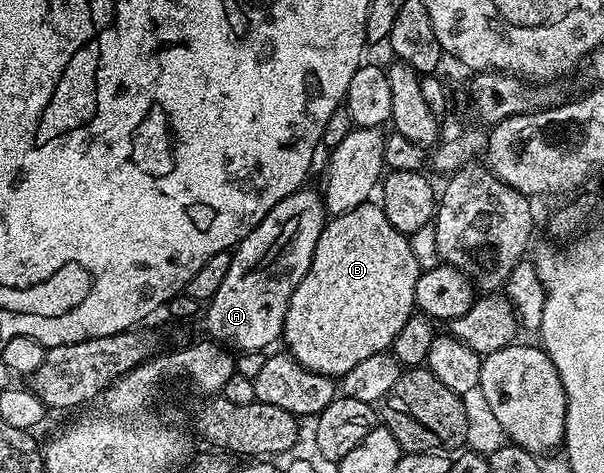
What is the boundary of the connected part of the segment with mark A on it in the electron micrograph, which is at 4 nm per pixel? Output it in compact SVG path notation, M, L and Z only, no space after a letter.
M301 187L286 199L282 199L282 203L275 205L266 215L266 219L262 219L262 223L258 223L258 227L254 227L254 231L250 231L240 240L239 245L235 246L230 271L226 271L222 287L218 287L218 291L212 300L207 302L205 308L208 310L204 313L204 329L211 340L219 341L221 345L236 351L264 351L268 349L267 345L281 340L286 311L290 307L290 297L309 270L314 247L317 246L326 224L323 196L319 190L308 188Z

